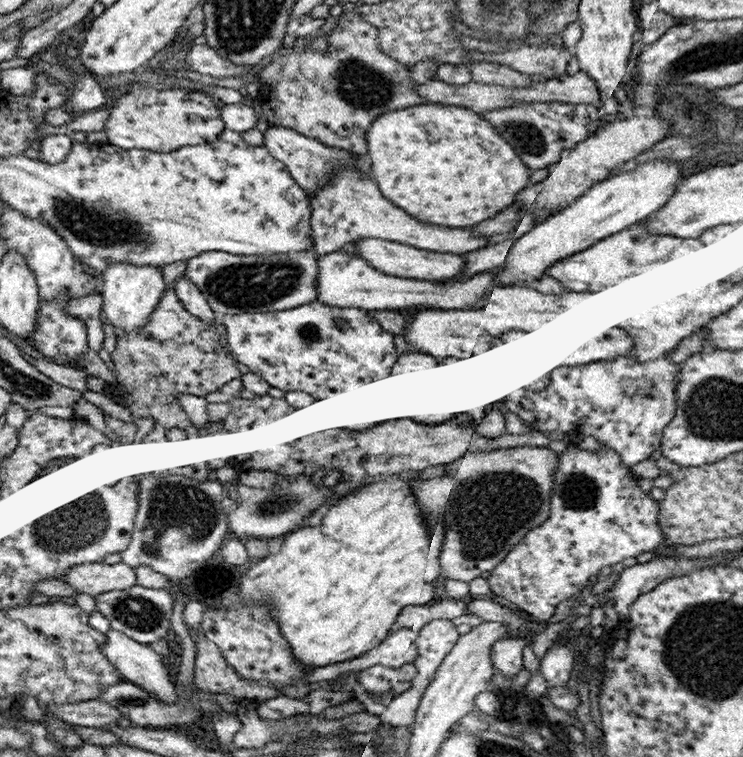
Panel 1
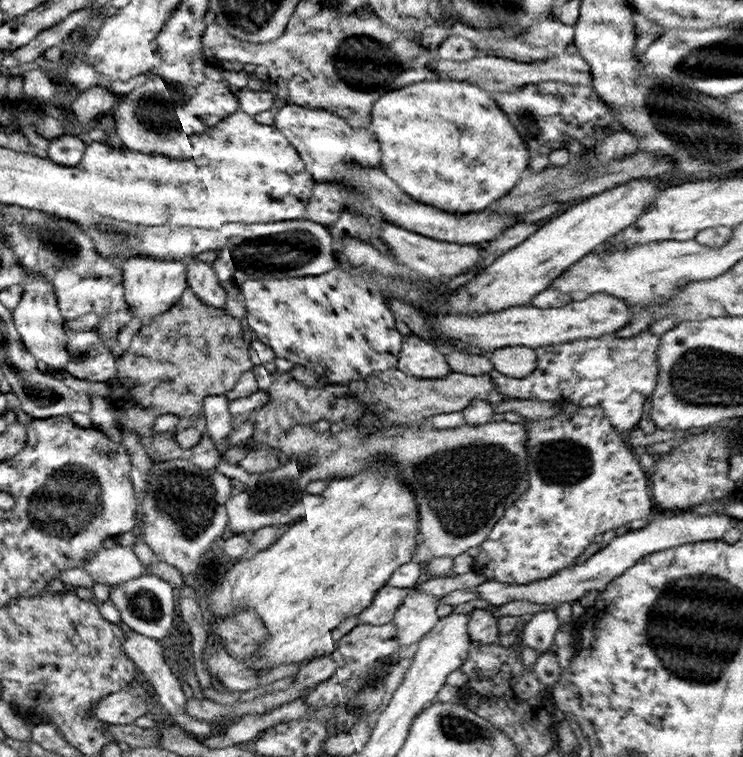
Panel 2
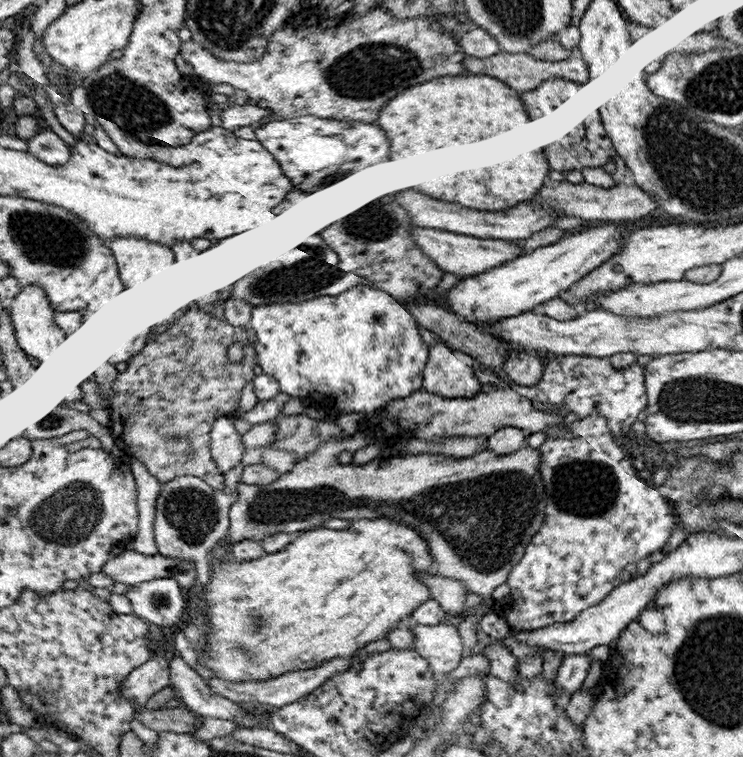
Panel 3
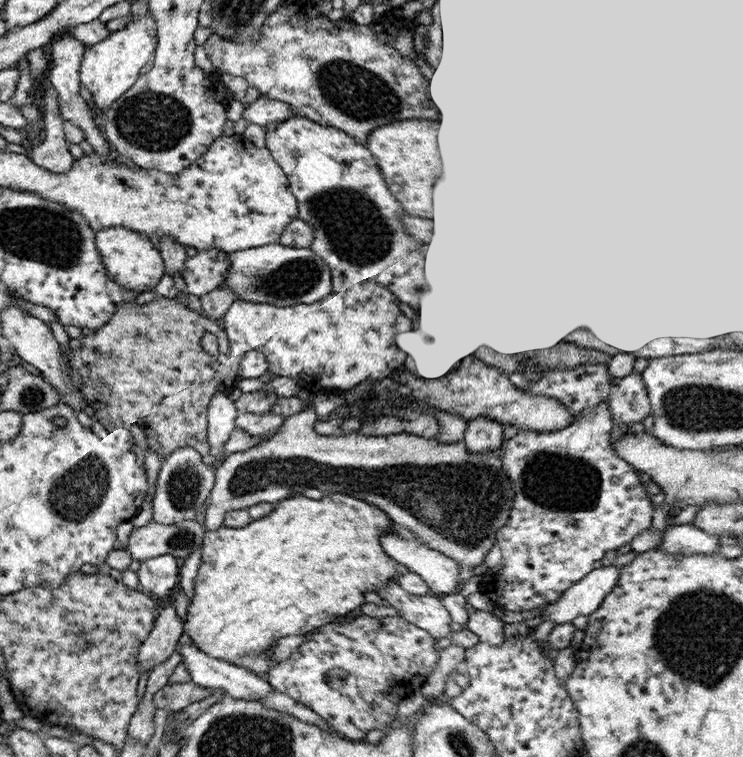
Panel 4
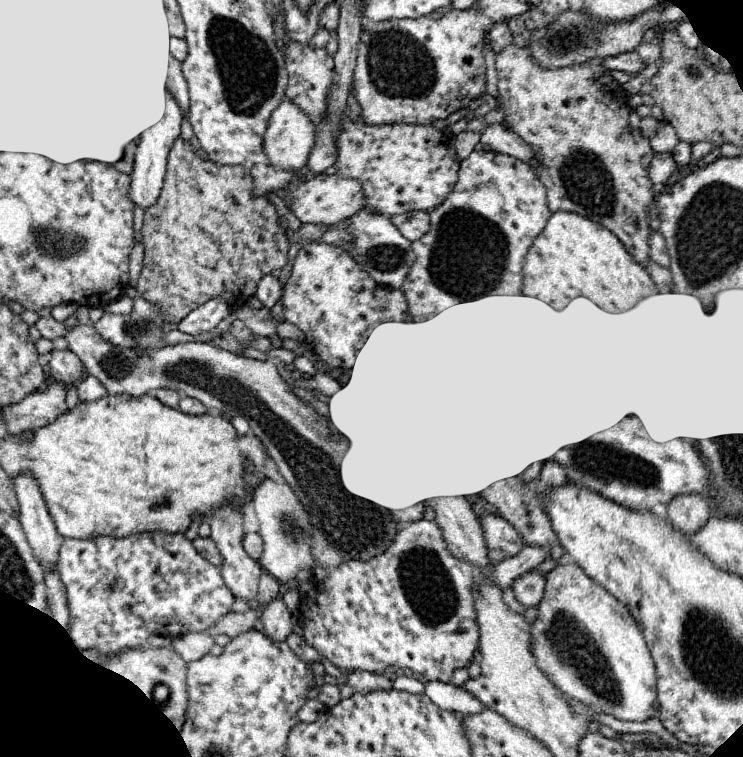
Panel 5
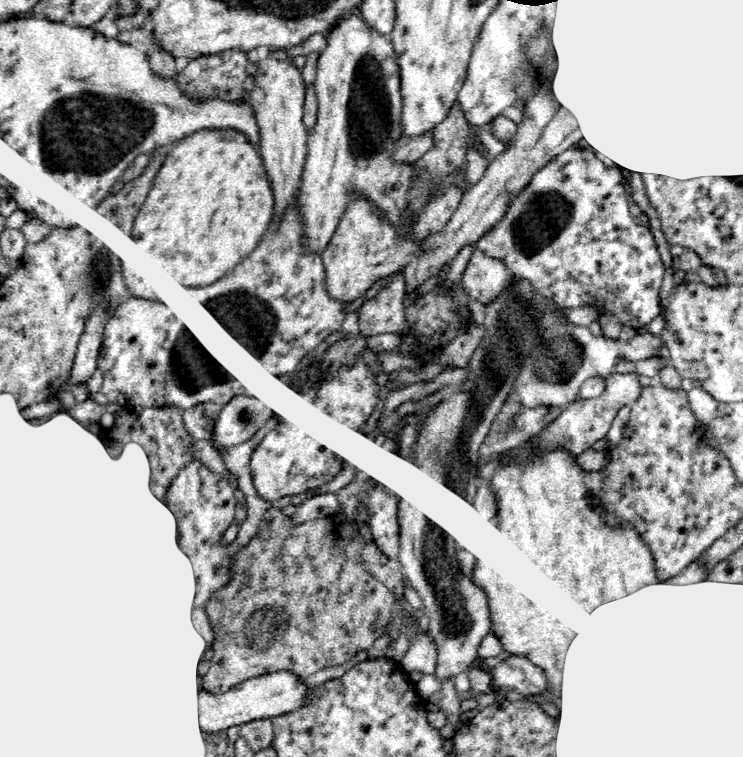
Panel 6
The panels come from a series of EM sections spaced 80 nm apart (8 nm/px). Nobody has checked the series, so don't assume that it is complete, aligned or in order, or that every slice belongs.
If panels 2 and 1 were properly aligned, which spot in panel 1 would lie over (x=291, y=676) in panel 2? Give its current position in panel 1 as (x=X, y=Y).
(x=303, y=686)

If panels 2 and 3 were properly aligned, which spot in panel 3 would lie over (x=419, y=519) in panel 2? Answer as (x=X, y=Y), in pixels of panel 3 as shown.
(x=441, y=557)

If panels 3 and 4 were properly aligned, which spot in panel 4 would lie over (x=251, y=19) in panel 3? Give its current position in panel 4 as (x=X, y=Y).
(x=258, y=7)

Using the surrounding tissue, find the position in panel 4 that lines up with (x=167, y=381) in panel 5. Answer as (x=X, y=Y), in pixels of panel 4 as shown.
(x=231, y=508)

